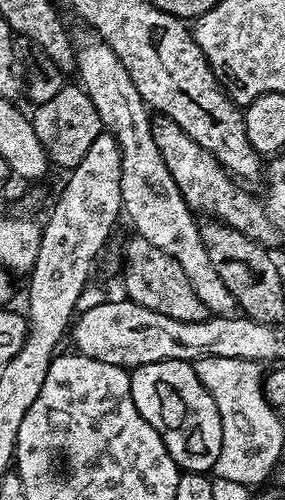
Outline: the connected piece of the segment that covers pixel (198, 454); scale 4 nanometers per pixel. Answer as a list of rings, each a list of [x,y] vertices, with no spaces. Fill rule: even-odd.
[[[159,361],[146,363],[131,370],[134,407],[160,432],[170,459],[186,473],[208,473],[215,470],[218,455],[222,451],[222,419],[218,407],[202,387],[196,367],[190,361]]]

